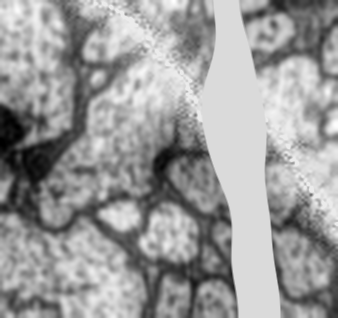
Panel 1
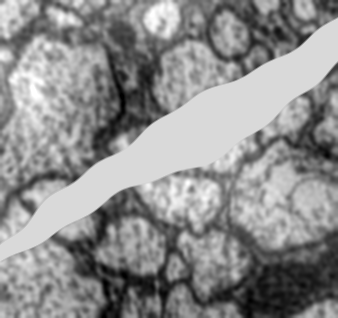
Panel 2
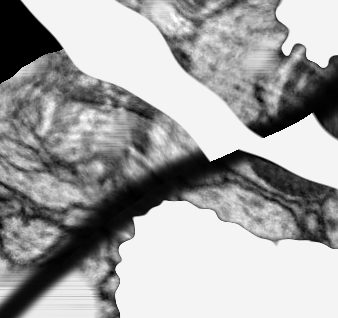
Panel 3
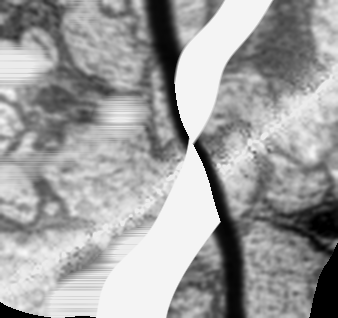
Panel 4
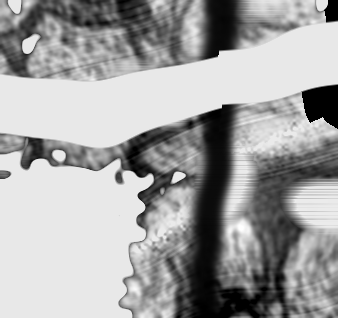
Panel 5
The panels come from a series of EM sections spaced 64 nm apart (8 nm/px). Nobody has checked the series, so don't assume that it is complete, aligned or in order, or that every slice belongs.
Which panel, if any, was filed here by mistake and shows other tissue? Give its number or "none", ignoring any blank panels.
3

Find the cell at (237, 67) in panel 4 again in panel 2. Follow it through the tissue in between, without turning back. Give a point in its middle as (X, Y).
(218, 266)

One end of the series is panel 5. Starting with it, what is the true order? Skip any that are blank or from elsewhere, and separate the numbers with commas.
5, 1, 2, 4

